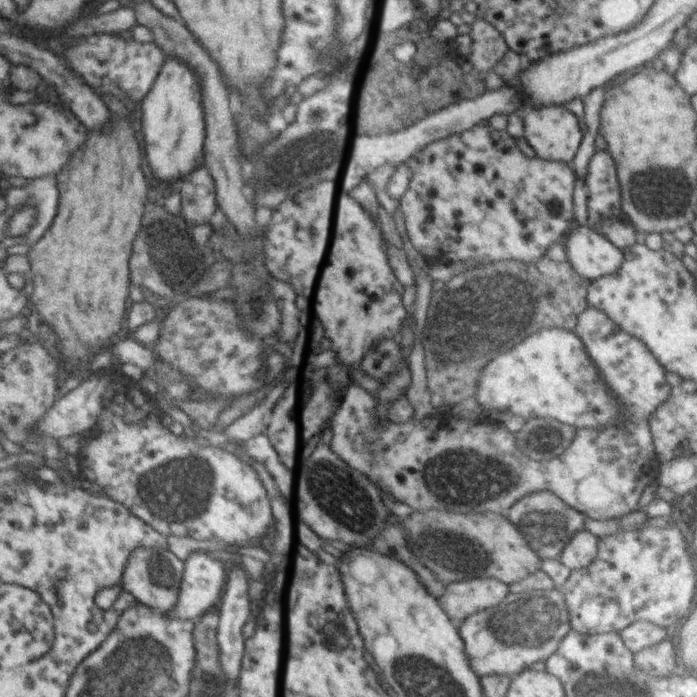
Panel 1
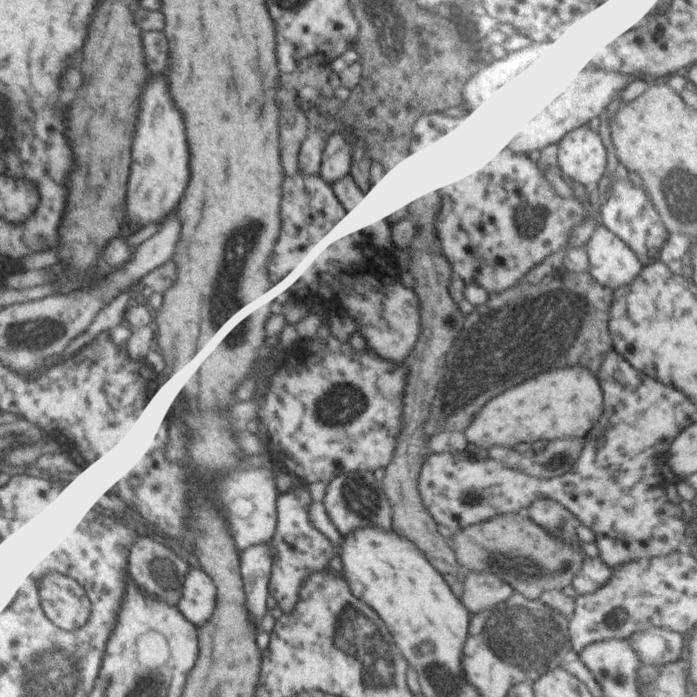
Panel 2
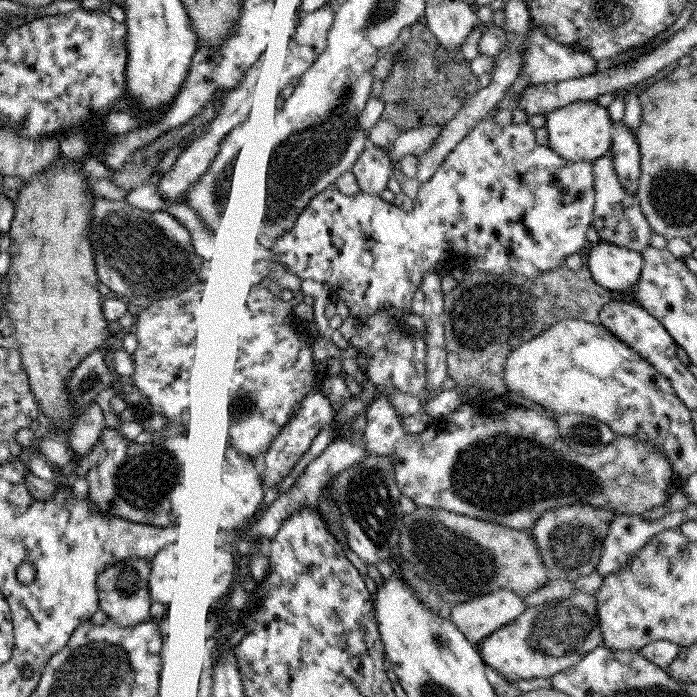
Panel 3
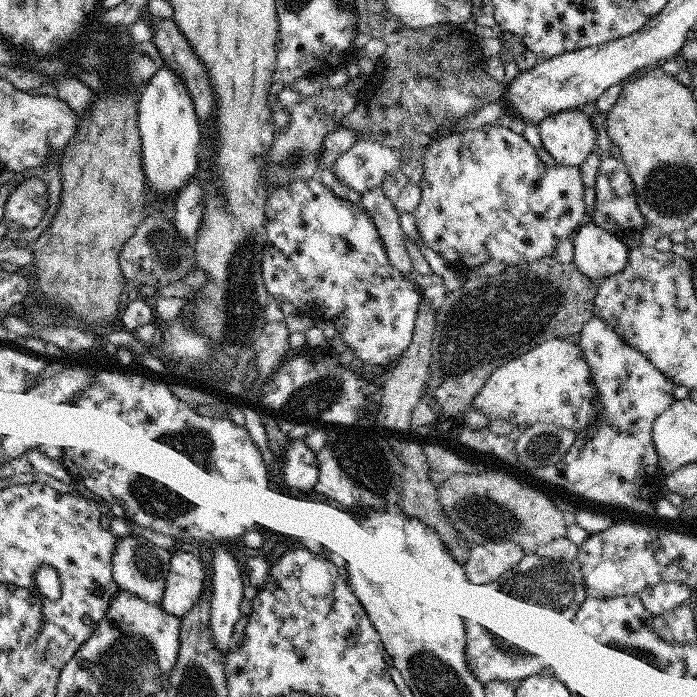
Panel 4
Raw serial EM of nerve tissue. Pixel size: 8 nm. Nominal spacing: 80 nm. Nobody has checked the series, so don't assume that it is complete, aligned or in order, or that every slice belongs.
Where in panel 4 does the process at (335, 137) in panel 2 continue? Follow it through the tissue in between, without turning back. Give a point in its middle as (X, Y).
(364, 166)

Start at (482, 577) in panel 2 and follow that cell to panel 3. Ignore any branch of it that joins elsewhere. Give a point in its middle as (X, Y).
(475, 619)

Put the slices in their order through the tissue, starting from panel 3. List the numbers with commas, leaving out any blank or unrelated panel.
3, 1, 4, 2

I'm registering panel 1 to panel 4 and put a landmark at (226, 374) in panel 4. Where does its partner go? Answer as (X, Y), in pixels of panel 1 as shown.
(236, 371)

